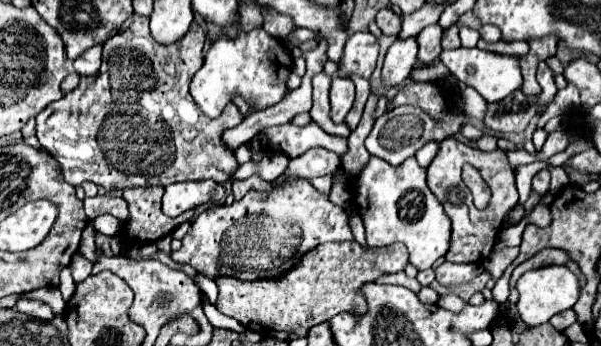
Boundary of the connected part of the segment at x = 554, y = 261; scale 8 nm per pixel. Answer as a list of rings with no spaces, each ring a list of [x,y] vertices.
[[[545,249],[545,251],[539,251],[537,255],[533,255],[529,261],[521,263],[513,275],[511,275],[511,295],[509,295],[509,301],[515,303],[517,301],[517,291],[515,291],[515,283],[517,279],[529,271],[529,269],[535,269],[535,267],[543,267],[543,265],[565,265],[569,261],[569,253],[567,251],[561,251],[561,249]]]

